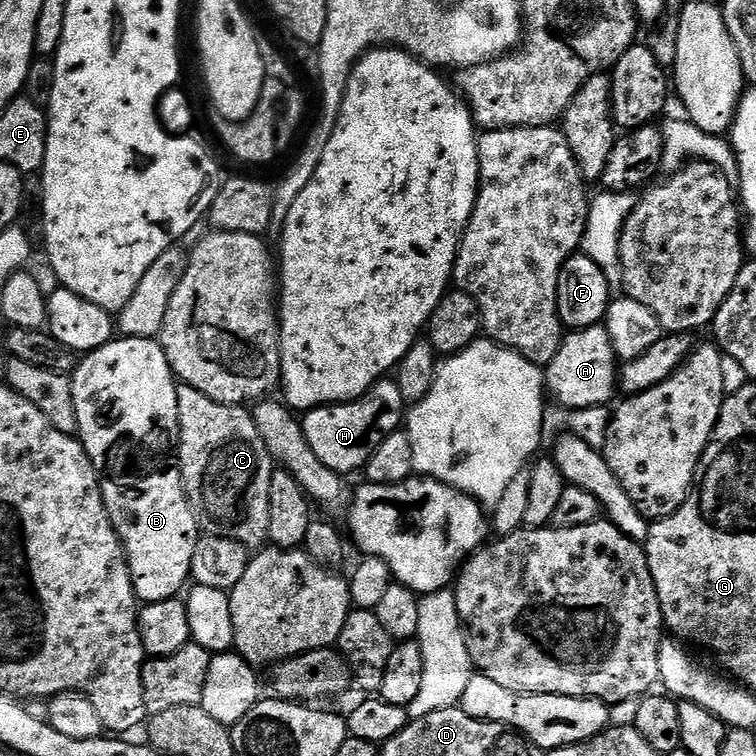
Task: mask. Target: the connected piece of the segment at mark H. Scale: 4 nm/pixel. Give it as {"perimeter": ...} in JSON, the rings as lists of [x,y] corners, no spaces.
{"perimeter":[[[385,378],[383,380],[376,381],[376,383],[373,384],[372,387],[368,389],[368,391],[362,393],[361,396],[356,397],[355,400],[346,400],[339,404],[321,404],[318,408],[307,409],[307,411],[305,411],[302,416],[302,425],[304,428],[306,442],[310,444],[310,449],[314,450],[314,453],[317,454],[319,461],[324,462],[326,466],[328,466],[332,471],[336,471],[341,474],[349,474],[348,472],[354,471],[355,468],[356,471],[363,469],[364,465],[367,464],[368,459],[370,458],[370,454],[378,446],[378,442],[382,442],[382,438],[384,436],[389,436],[391,432],[397,431],[397,429],[401,427],[405,416],[406,402],[402,398],[402,390],[397,386],[395,379]]]}

